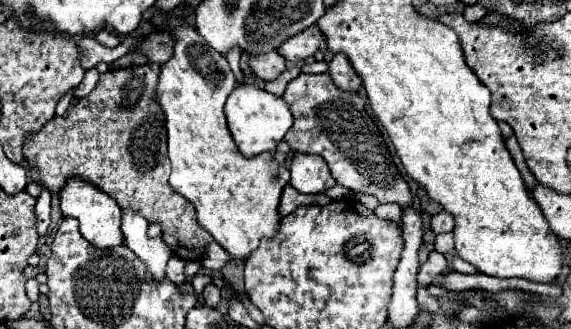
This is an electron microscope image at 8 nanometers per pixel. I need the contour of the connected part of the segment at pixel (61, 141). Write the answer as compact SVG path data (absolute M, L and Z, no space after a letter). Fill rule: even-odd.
M146 63L126 69L110 69L102 73L94 91L88 97L76 101L66 117L56 115L42 127L40 133L36 133L26 141L24 157L28 163L38 165L42 183L50 189L50 193L58 193L66 177L78 175L94 183L98 189L106 191L110 197L114 197L122 209L134 209L142 213L148 219L148 223L158 223L162 227L162 237L170 245L174 255L178 255L184 261L200 261L212 237L208 237L208 233L198 225L194 205L184 197L180 197L168 185L168 173L172 167L166 157L164 111L156 101L158 73L160 73L158 63Z

